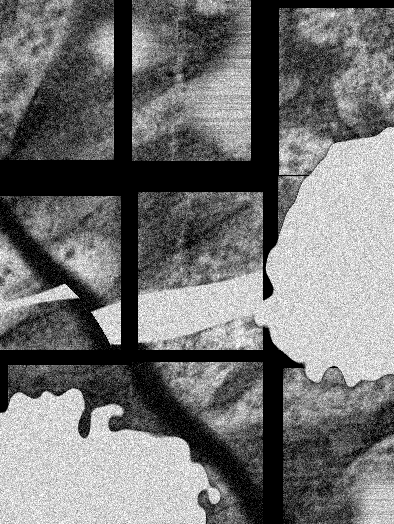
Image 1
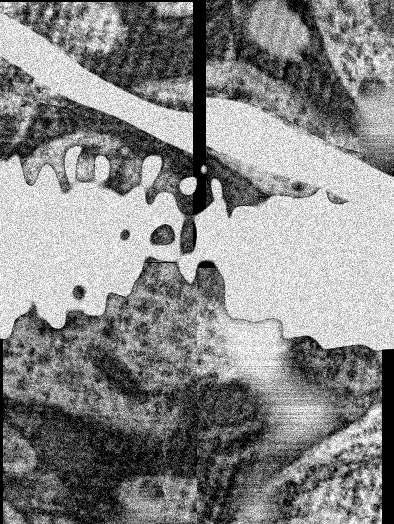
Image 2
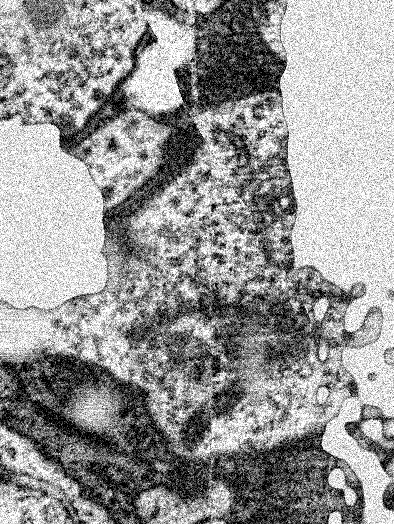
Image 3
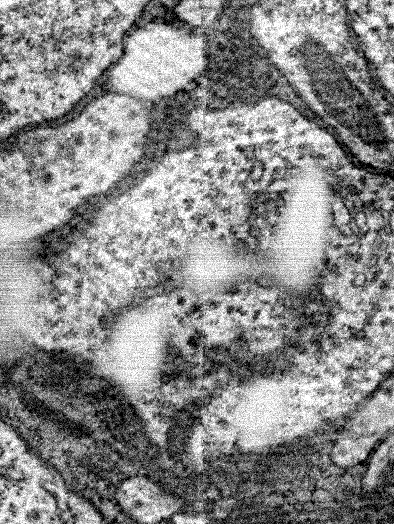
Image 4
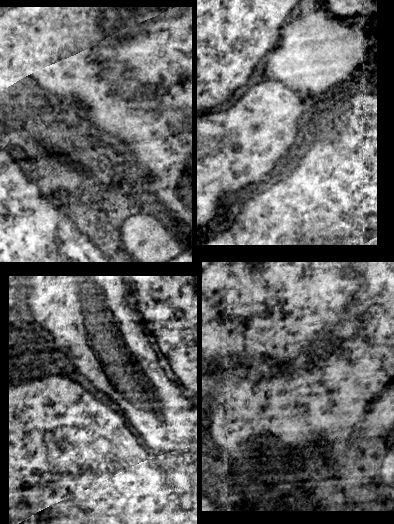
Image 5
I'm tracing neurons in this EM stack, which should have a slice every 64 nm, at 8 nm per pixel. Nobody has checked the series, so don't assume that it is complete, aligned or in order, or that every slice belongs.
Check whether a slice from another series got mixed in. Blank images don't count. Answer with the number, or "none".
none

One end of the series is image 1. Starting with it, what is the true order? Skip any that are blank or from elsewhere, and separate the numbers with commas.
1, 2, 3, 4, 5

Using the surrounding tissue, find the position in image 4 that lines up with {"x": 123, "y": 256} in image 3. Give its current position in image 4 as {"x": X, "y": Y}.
{"x": 115, "y": 242}

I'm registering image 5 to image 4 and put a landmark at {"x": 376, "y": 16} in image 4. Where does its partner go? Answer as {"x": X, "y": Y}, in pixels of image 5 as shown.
{"x": 168, "y": 301}

